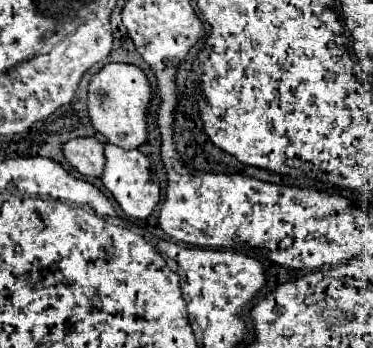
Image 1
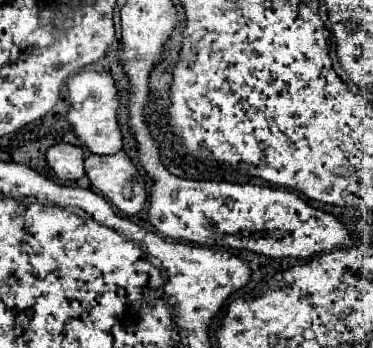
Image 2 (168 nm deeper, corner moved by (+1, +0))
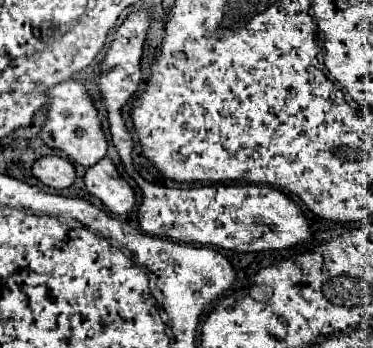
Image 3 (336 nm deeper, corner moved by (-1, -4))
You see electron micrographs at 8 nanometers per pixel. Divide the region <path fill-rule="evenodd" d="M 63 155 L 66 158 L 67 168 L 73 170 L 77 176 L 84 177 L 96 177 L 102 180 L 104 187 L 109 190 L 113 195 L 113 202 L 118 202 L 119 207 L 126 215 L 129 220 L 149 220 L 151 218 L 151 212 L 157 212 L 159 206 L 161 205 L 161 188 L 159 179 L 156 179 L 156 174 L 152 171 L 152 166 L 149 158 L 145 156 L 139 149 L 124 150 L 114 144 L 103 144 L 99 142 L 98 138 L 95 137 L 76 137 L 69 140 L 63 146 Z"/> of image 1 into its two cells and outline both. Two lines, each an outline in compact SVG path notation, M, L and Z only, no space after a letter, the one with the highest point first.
M76 137L63 146L67 168L77 176L101 179L105 171L104 144L95 137Z
M104 144L105 171L101 178L104 187L113 195L113 202L118 202L119 207L129 220L149 220L151 212L157 212L161 205L161 188L159 179L152 171L149 158L139 149L124 150L114 144Z

